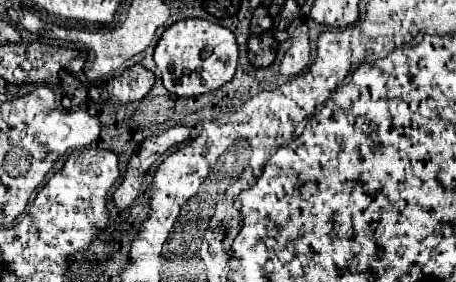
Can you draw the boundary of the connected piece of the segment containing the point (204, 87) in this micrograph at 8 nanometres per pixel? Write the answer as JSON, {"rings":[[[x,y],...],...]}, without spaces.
{"rings":[[[200,18],[178,20],[168,26],[154,50],[164,88],[176,96],[198,96],[212,92],[232,80],[238,64],[238,44],[230,30]]]}

